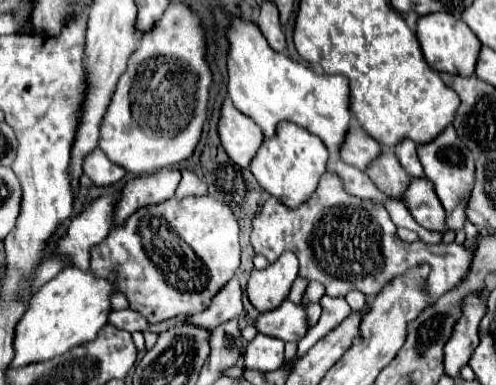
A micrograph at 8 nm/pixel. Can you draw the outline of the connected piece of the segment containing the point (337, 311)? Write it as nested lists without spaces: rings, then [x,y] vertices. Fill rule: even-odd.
[[[323,295],[319,303],[321,303],[321,307],[323,307],[321,319],[319,319],[317,325],[311,327],[311,331],[308,331],[305,337],[297,343],[298,348],[295,357],[300,358],[305,355],[317,341],[325,337],[325,333],[329,333],[331,329],[335,329],[335,327],[351,313],[351,307],[347,305],[345,299],[333,299],[333,297]]]

